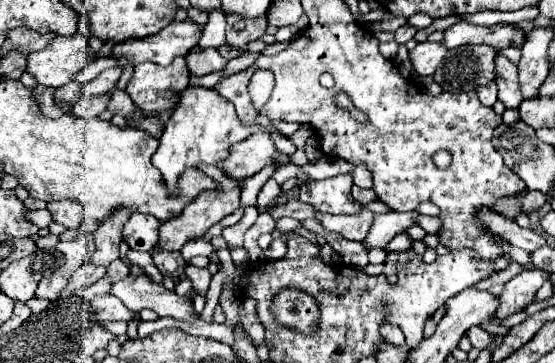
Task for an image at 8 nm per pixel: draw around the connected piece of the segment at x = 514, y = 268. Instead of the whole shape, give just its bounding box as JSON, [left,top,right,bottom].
[474,261,524,290]

